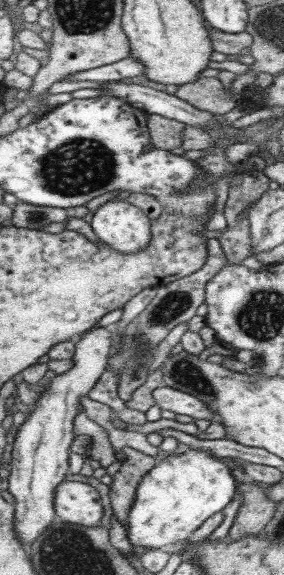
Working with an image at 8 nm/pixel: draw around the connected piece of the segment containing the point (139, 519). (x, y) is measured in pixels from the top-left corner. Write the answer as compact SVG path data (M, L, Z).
M184 447L181 454L171 453L141 478L135 503L129 511L128 541L135 546L145 546L147 550L173 550L207 518L225 509L235 493L235 478L227 461L207 450Z

